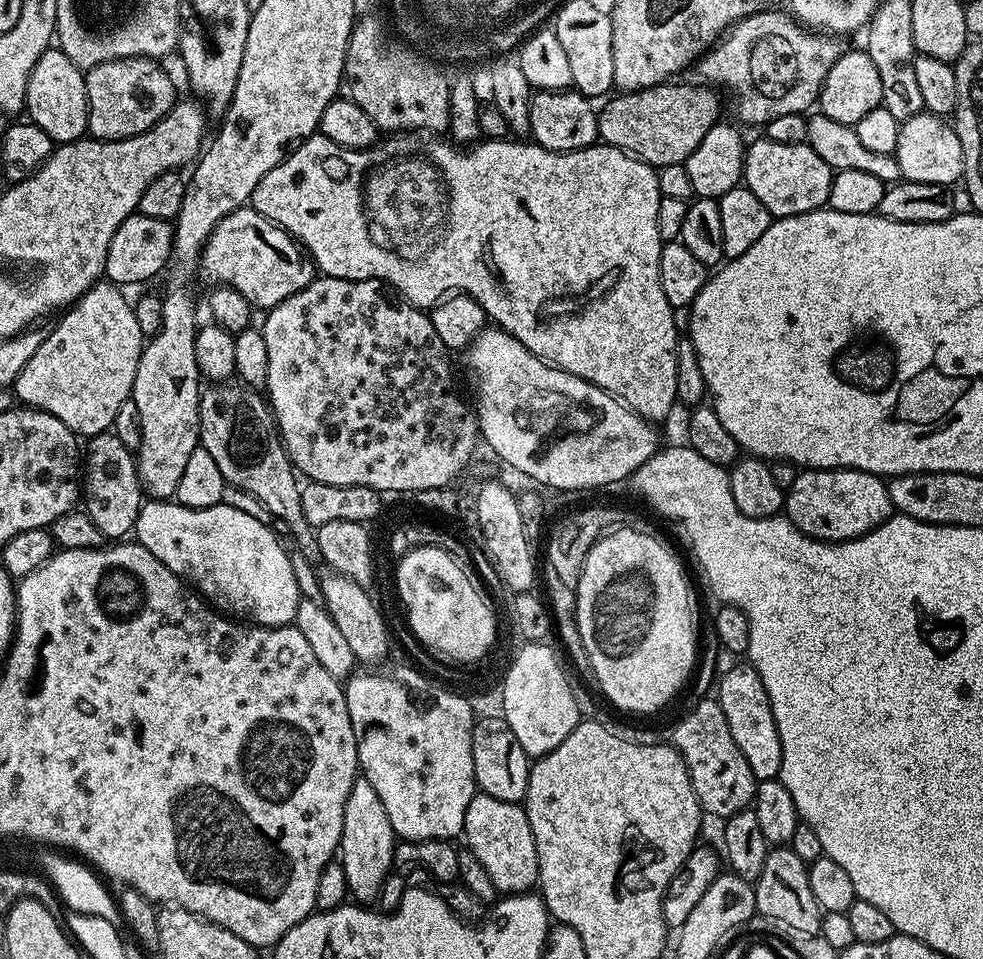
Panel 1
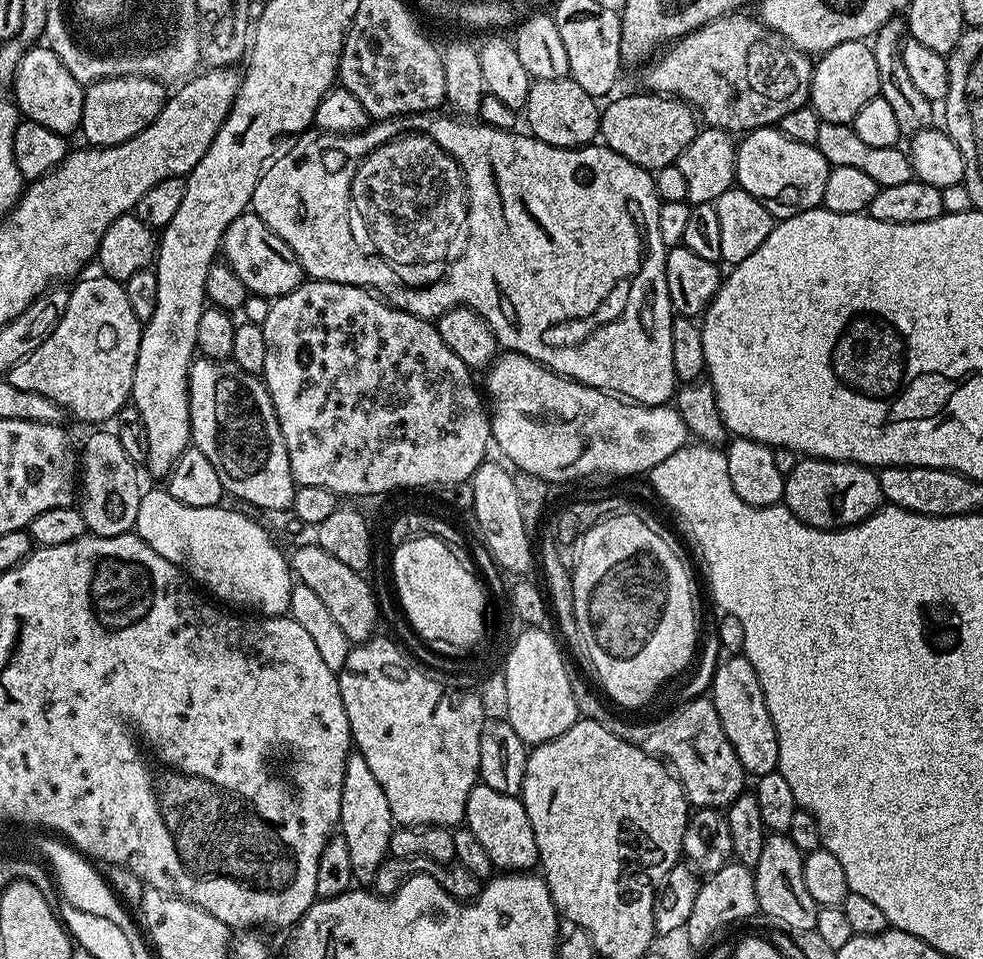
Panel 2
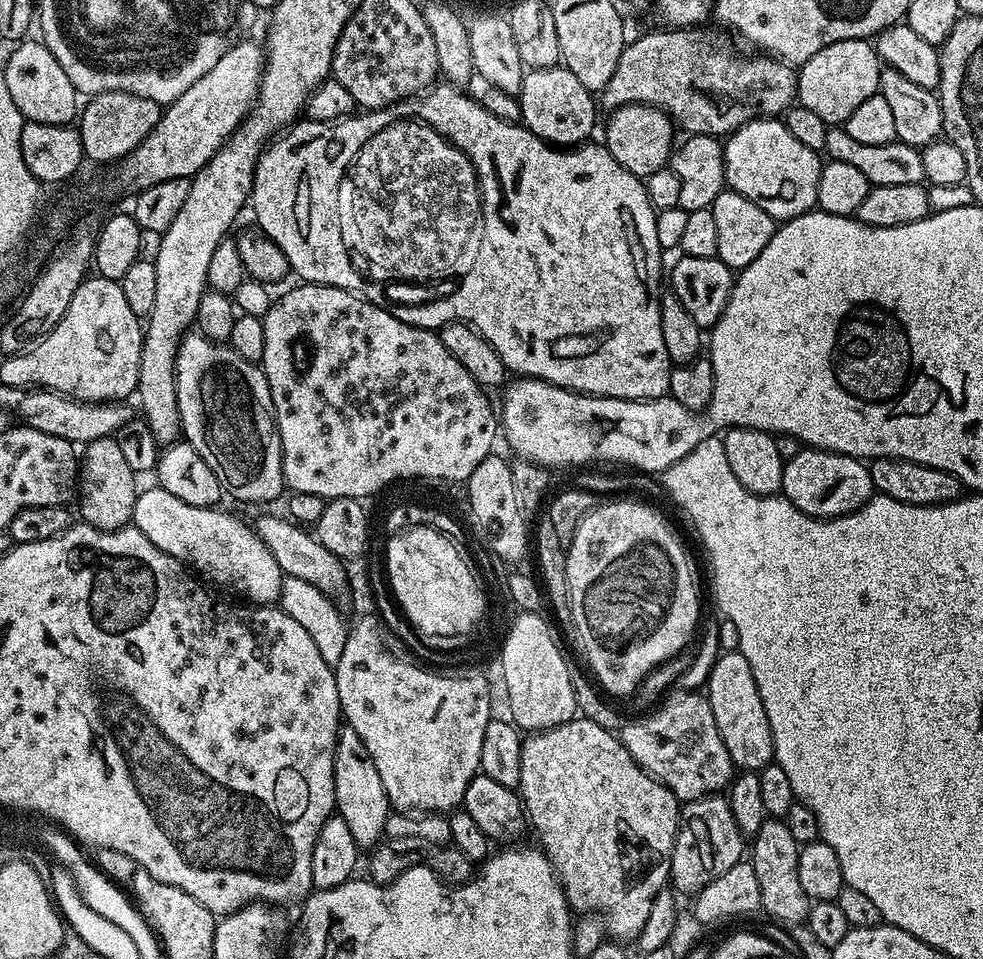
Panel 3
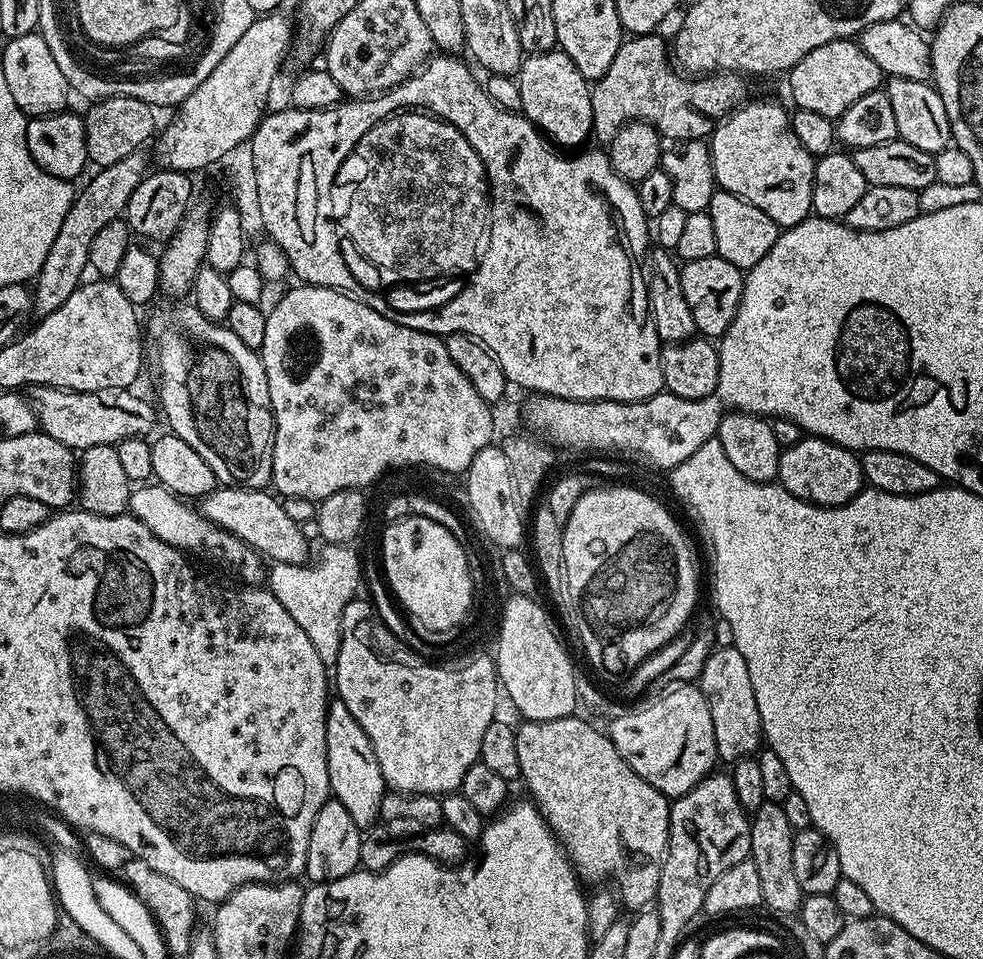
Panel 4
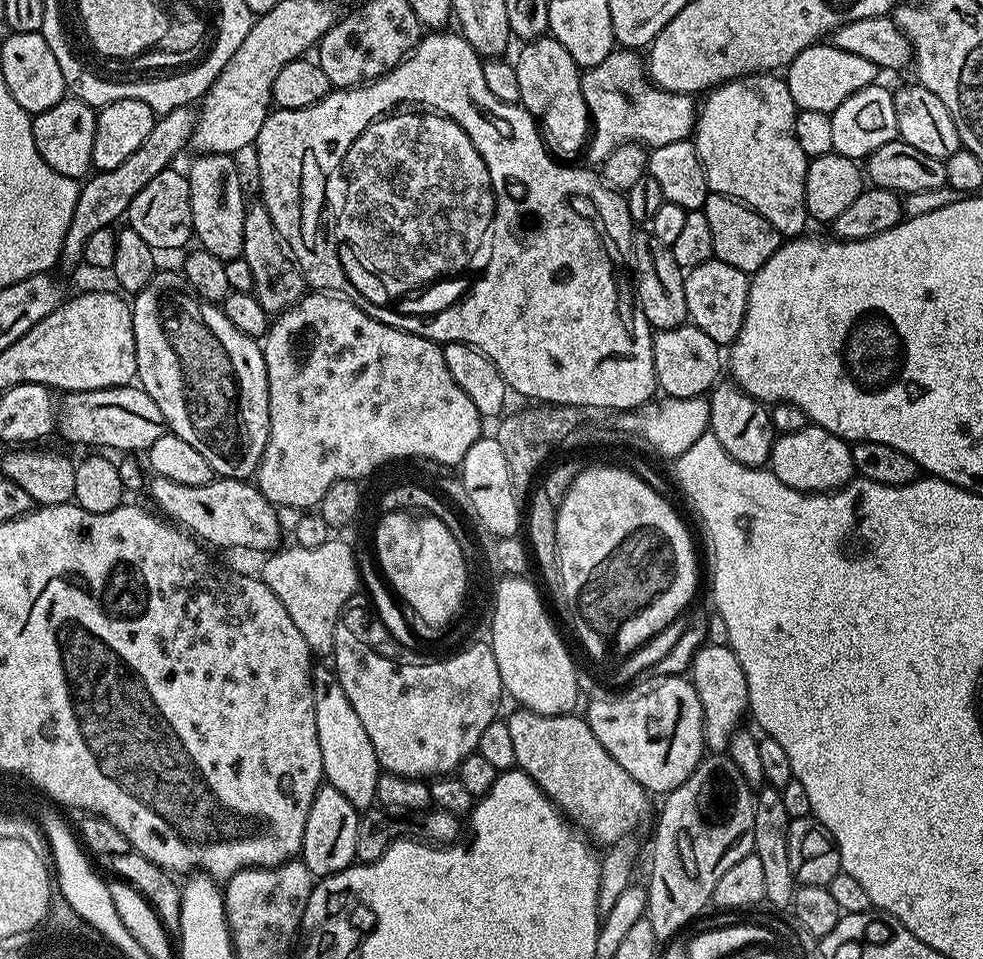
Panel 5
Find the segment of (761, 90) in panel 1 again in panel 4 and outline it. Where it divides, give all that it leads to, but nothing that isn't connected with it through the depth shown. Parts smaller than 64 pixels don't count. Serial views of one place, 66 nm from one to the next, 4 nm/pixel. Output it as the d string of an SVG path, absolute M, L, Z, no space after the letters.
M660 34L632 36L620 45L610 70L591 85L592 130L595 139L607 142L631 120L640 120L656 129L668 142L704 140L711 137L717 122L742 103L741 77L734 72L717 72L693 78L681 74L670 63L666 40Z

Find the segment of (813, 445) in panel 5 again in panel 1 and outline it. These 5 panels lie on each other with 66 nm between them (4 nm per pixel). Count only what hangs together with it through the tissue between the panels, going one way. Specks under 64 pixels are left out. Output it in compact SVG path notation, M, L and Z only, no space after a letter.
M806 468L797 471L792 487L787 489L783 511L798 530L816 540L840 544L877 528L893 515L888 485L869 472L853 468Z

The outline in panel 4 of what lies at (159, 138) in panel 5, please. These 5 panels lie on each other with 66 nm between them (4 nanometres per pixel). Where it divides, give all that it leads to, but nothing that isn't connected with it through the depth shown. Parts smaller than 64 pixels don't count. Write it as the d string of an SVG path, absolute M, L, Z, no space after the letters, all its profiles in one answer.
M141 150L126 154L122 162L99 169L95 173L97 176L84 189L81 187L77 191L76 201L70 206L66 218L62 218L58 238L54 238L54 246L50 246L50 254L46 254L46 262L42 262L42 270L34 281L34 312L37 317L43 318L58 310L58 306L62 306L62 302L66 302L66 298L70 298L70 294L80 287L85 279L84 271L87 273L90 268L90 242L98 235L98 230L102 230L102 226L125 215L130 194L138 190L149 171L150 156L146 153Z

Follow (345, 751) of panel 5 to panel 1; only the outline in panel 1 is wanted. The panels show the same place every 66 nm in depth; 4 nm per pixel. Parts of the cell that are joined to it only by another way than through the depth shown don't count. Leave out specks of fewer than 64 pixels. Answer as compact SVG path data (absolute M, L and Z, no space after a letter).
M363 778L356 779L350 790L350 798L346 798L338 849L338 860L346 870L346 882L353 901L372 902L379 897L382 882L386 882L393 871L397 843L398 837L390 826L390 818L386 818L382 802L378 802L374 786L370 786L370 782Z

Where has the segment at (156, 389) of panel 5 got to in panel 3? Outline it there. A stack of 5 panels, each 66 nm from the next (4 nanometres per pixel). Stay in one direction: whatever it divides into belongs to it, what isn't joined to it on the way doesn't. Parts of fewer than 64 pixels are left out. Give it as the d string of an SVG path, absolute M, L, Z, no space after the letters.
M199 330L189 331L181 339L180 349L176 355L176 397L178 398L178 414L180 415L180 430L183 439L190 446L194 446L194 450L198 450L198 454L202 454L202 458L206 458L206 466L210 466L210 470L214 470L214 474L218 474L218 482L227 495L229 492L230 495L237 496L240 500L249 500L252 504L264 504L267 500L276 500L280 495L282 495L281 497L285 495L286 485L282 474L280 431L276 425L276 411L270 394L270 386L264 377L263 367L259 363L242 358L242 354L238 354L227 343L214 340Z

